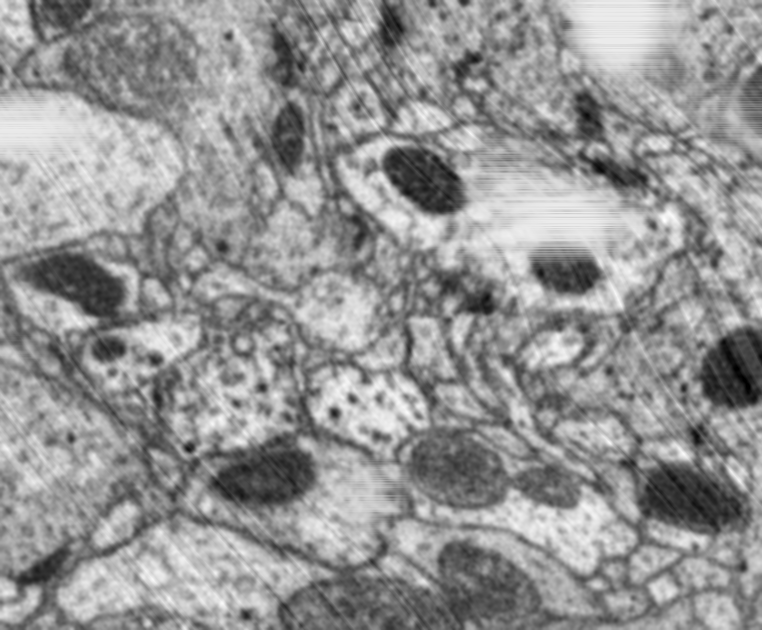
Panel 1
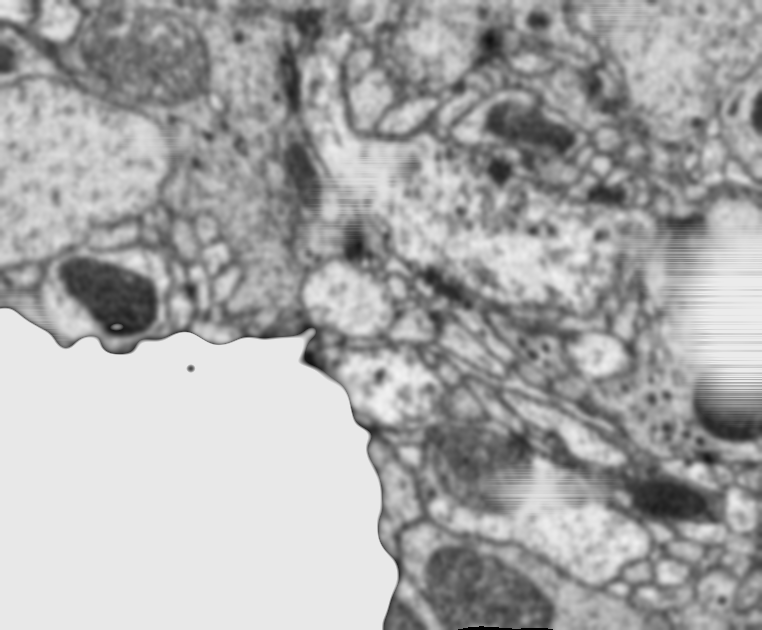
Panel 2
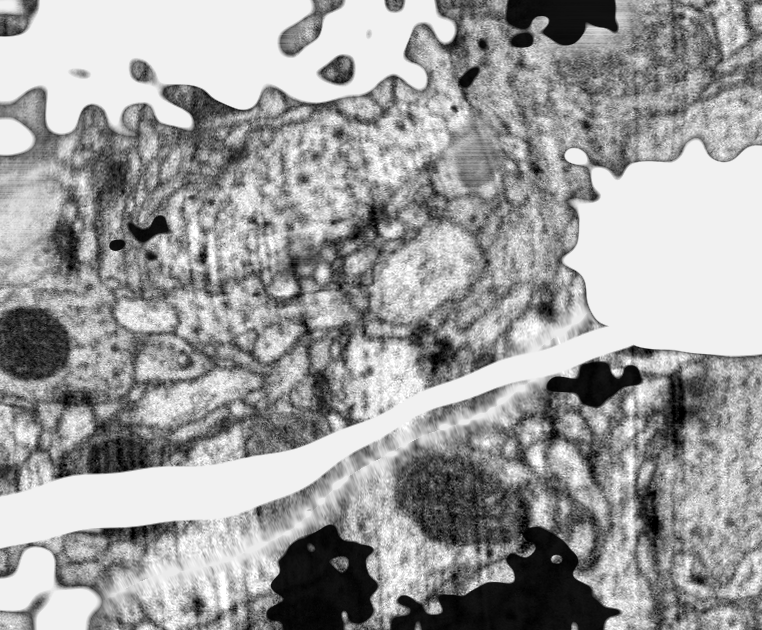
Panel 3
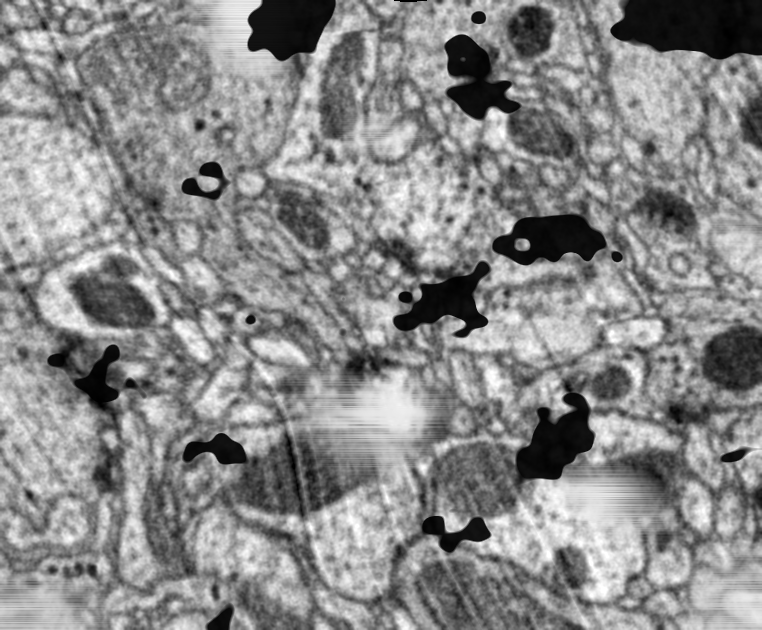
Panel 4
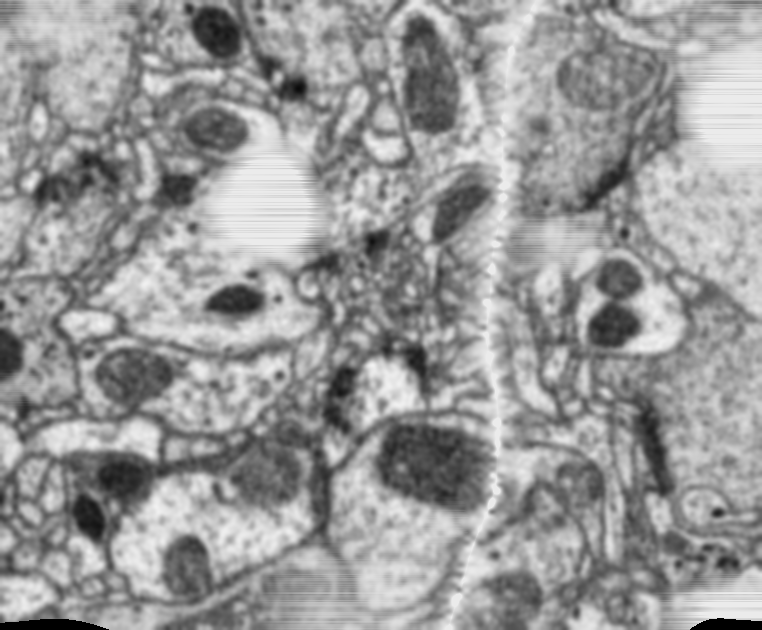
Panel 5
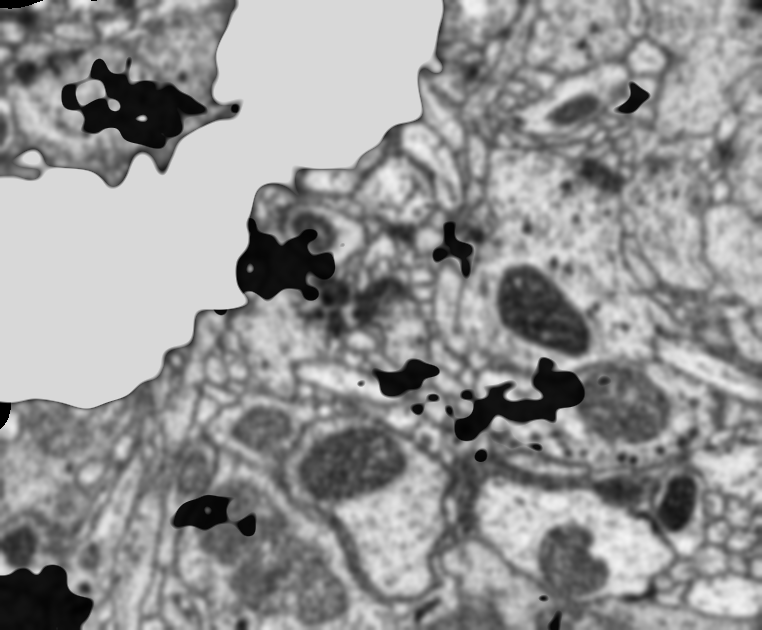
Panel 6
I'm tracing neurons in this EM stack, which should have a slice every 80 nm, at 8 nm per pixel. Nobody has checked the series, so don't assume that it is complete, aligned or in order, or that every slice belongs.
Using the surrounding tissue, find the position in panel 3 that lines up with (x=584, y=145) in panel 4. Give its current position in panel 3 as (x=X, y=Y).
(x=183, y=98)

